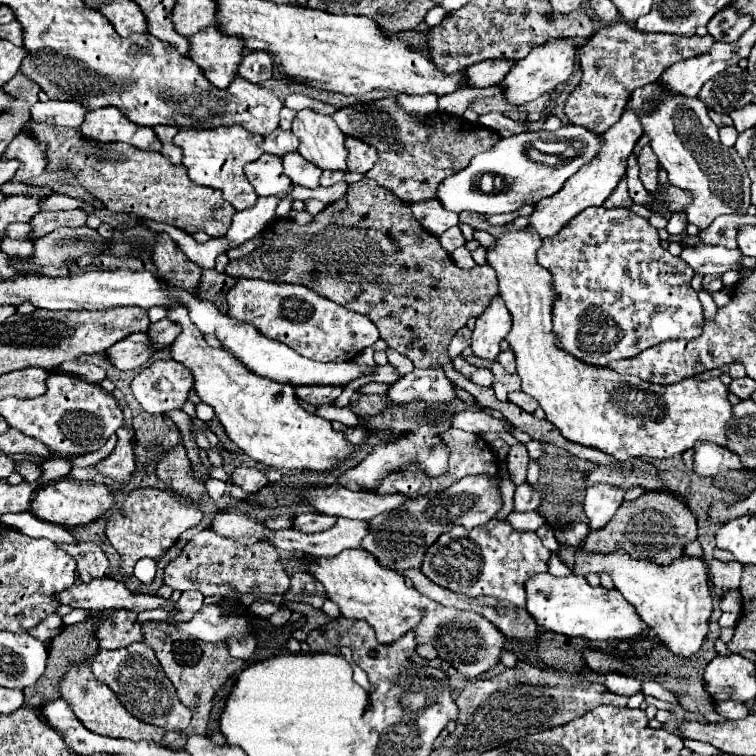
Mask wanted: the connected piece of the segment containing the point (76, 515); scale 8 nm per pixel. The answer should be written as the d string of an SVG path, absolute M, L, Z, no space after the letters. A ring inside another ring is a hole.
M65 478L61 482L39 488L35 492L31 512L41 520L47 520L47 522L53 522L53 524L59 524L65 528L73 528L73 526L83 526L83 524L97 520L111 506L113 506L113 492L109 486L99 486L93 482L77 482L77 480Z

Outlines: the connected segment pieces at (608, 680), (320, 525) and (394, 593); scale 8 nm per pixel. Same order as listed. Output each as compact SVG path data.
M617 672L603 676L603 684L607 686L607 690L621 694L621 696L633 696L633 694L641 692L641 680L629 678L629 676L623 676L623 674L617 674Z
M299 514L295 520L293 520L293 528L301 530L301 532L323 532L323 530L329 530L331 526L335 526L337 518L335 516L325 516L325 514Z
M363 548L345 550L335 558L317 558L315 564L309 564L309 570L325 586L329 600L341 608L341 614L345 618L365 620L375 630L379 644L393 644L413 630L417 644L433 644L439 658L469 680L499 664L507 638L497 626L475 612L447 608L423 596L419 590L409 590L401 574L379 568L375 556L363 552Z

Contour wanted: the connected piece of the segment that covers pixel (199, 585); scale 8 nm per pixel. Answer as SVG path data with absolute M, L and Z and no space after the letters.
M211 530L197 532L163 570L163 582L173 590L201 590L205 596L229 596L231 590L241 594L285 594L289 590L289 574L283 568L277 548L269 544L235 544Z

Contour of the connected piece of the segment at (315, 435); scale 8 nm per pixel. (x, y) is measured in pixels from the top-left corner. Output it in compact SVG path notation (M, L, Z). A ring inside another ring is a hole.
M169 306L167 318L181 326L181 334L171 344L171 358L191 370L201 402L215 410L225 434L255 462L287 470L331 470L355 452L355 446L343 438L343 432L335 432L329 420L301 408L291 384L257 376L231 352L211 348L203 332L189 320L185 306Z

